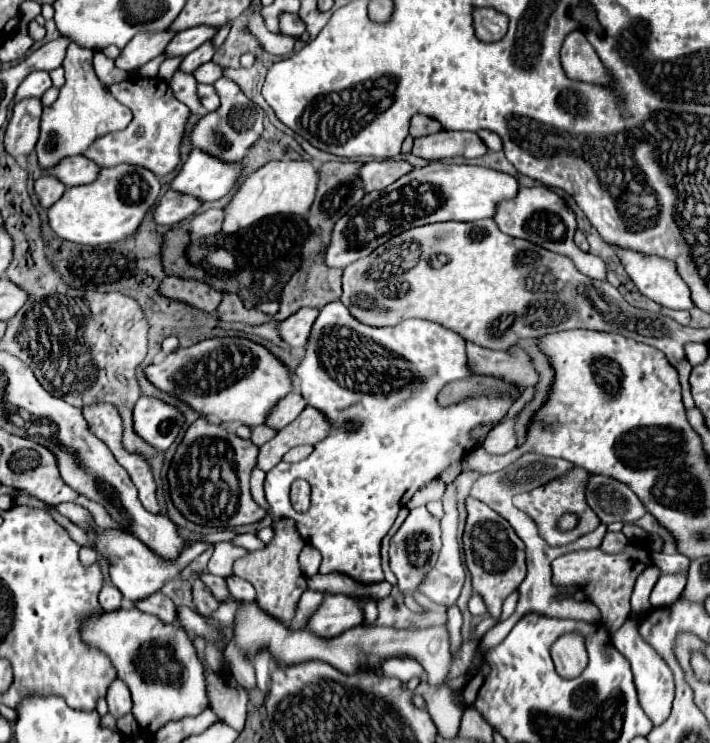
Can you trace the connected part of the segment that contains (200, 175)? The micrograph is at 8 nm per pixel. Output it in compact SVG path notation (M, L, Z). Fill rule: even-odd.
M191 151L189 159L181 165L169 189L193 195L203 203L217 201L235 187L239 175L239 163L223 163L221 159L211 159L203 151Z

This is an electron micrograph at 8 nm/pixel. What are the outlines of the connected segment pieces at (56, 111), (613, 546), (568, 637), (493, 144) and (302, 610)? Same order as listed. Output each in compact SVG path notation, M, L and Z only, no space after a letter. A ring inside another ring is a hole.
M71 43L71 47L67 47L67 55L63 61L67 83L61 87L57 101L51 107L43 109L41 135L35 145L41 169L53 167L55 163L59 163L59 159L81 155L97 137L111 133L111 131L121 131L133 119L131 109L121 105L107 91L107 87L95 77L91 59L93 59L91 49L79 47L77 43Z
M607 533L599 549L603 553L619 553L627 547L627 543L629 543L629 539L623 533Z
M577 633L564 634L551 646L550 654L561 677L575 677L587 667L587 651L583 638Z
M481 129L481 131L477 131L477 135L481 137L481 141L491 149L491 151L501 151L501 139L499 139L499 135L495 135L495 133L491 133L491 131L487 131L487 129Z
M309 589L301 595L301 601L299 601L299 607L297 607L297 613L295 613L295 619L291 623L295 623L295 627L307 627L307 619L311 615L311 611L315 611L315 607L319 607L319 603L323 601L325 595L315 595L311 593Z

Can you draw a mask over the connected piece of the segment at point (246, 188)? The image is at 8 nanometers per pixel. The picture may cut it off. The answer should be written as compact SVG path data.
M269 161L267 165L259 167L251 175L243 179L237 187L231 201L225 205L225 219L221 231L231 235L243 227L253 225L255 221L277 215L277 213L293 213L293 215L307 215L317 191L317 169L309 161Z

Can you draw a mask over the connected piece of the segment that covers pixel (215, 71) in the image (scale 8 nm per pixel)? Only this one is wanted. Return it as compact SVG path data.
M209 61L209 63L203 63L201 67L197 67L193 77L197 79L197 83L215 83L221 77L221 73L223 73L223 69L219 65L215 65L213 61Z

